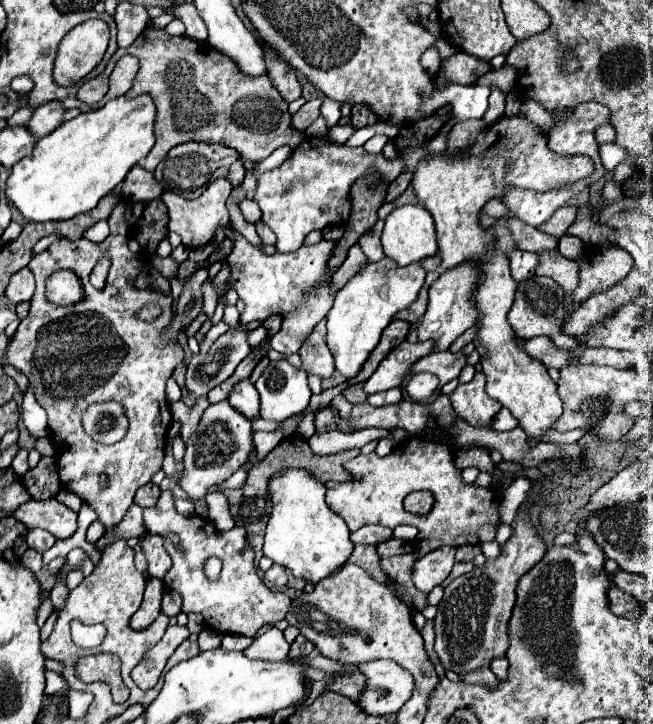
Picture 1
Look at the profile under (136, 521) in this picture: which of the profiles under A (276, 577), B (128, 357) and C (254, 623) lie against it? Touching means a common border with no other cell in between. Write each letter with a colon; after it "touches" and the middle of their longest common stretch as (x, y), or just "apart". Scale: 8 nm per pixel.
A: apart
B: touches (121, 519)
C: touches (142, 521)

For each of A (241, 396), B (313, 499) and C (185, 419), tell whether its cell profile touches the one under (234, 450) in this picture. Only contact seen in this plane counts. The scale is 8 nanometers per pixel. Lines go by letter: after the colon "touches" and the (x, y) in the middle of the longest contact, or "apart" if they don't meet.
A: touches (238, 410)
B: apart
C: touches (198, 423)

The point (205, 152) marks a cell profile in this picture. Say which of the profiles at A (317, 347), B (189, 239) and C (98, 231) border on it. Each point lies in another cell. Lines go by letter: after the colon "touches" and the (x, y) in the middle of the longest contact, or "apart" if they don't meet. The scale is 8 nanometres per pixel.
A: apart
B: touches (203, 191)
C: apart

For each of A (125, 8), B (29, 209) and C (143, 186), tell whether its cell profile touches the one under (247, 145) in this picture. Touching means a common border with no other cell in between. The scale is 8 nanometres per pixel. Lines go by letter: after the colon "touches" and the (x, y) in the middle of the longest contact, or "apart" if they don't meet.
A: touches (134, 40)
B: touches (154, 119)
C: touches (146, 169)

